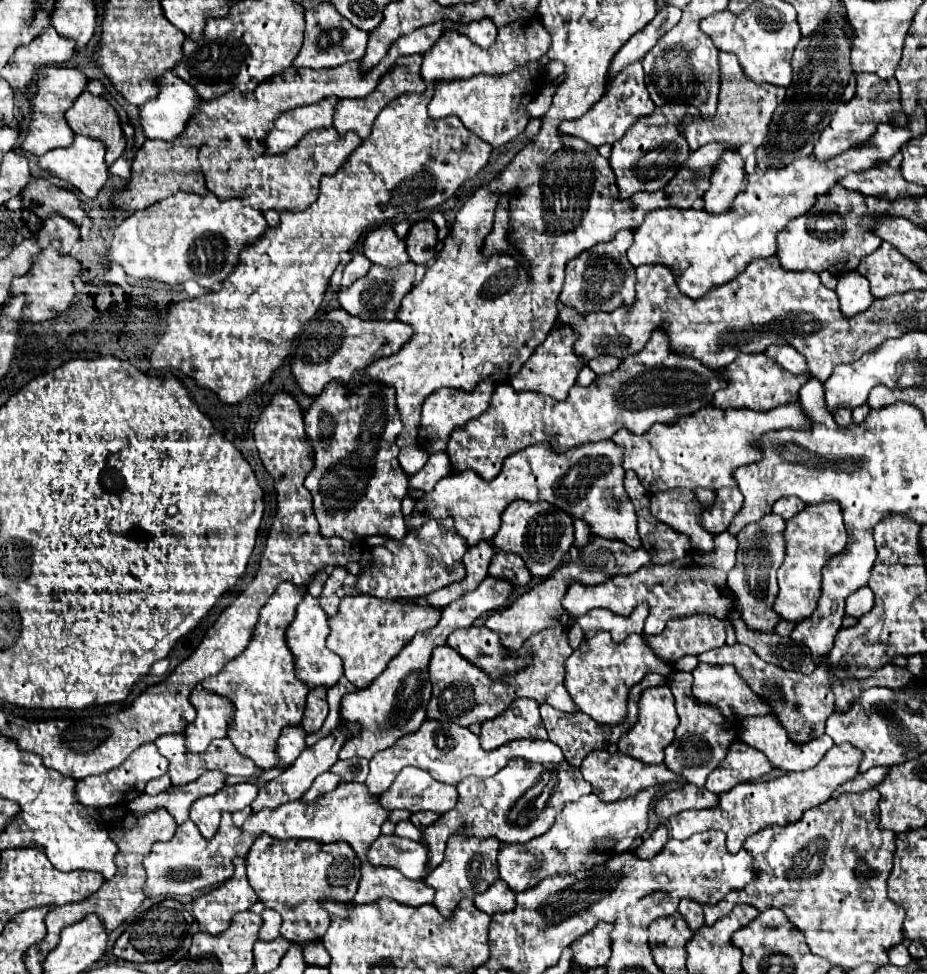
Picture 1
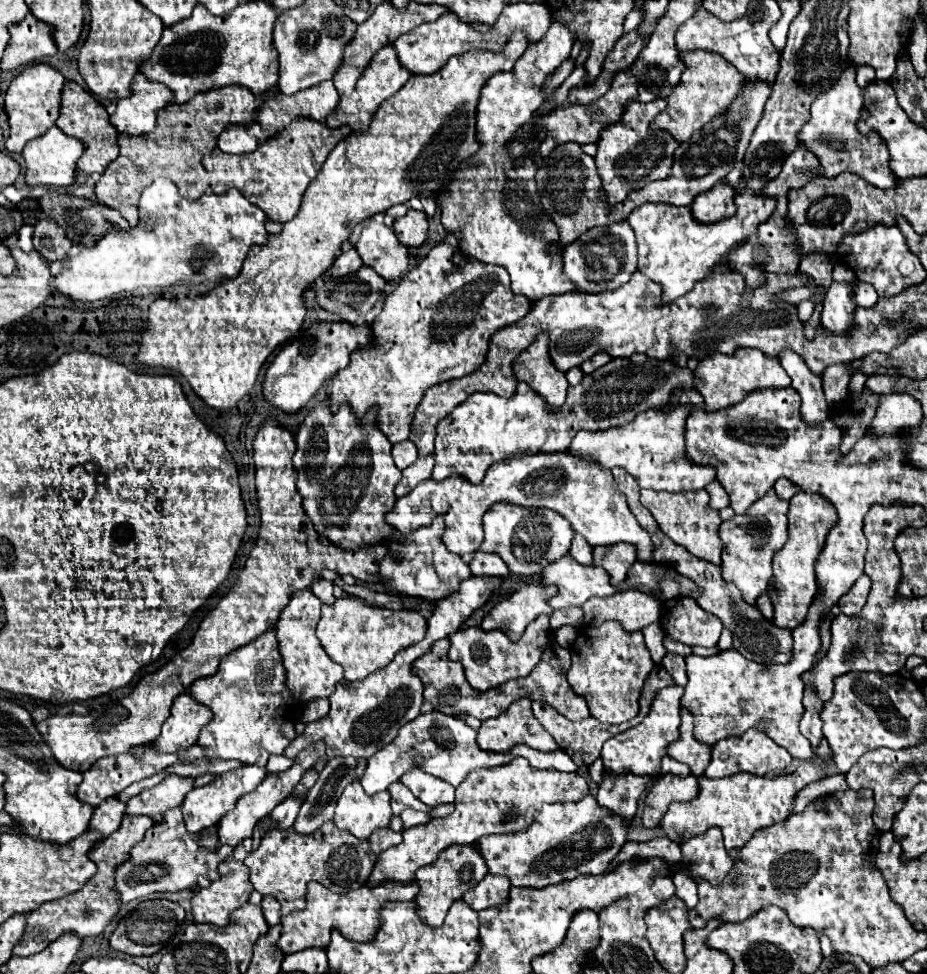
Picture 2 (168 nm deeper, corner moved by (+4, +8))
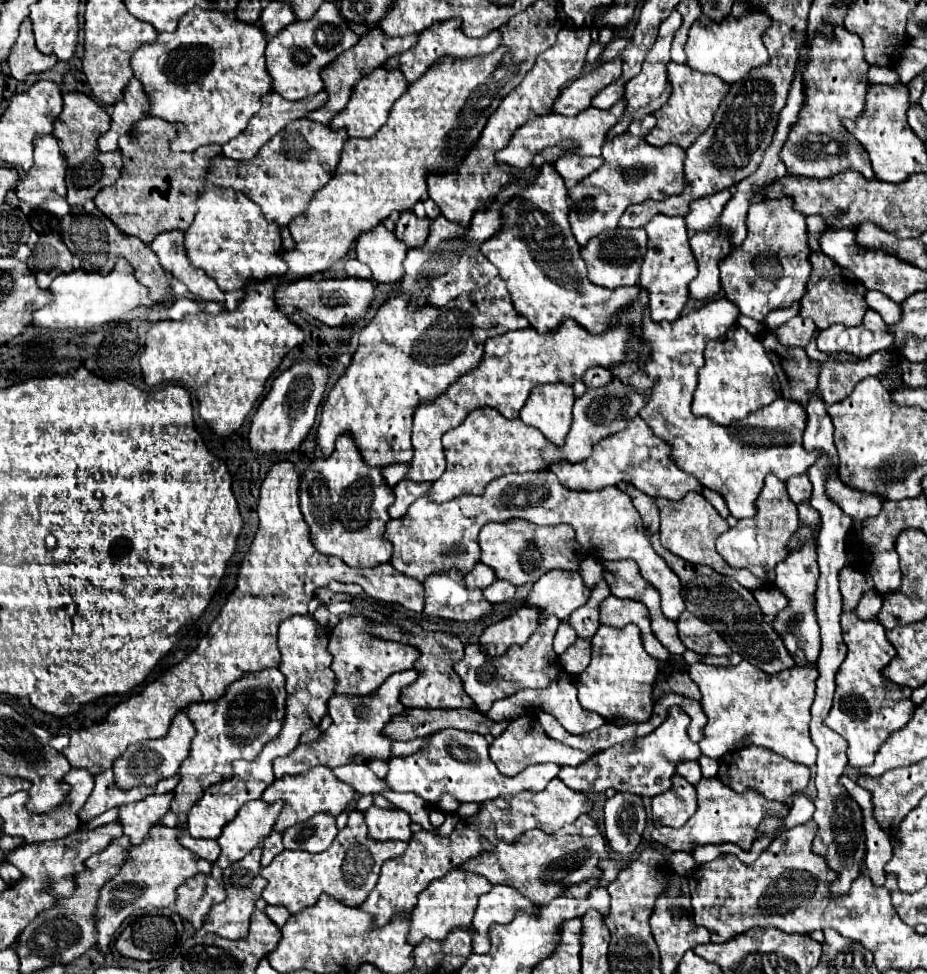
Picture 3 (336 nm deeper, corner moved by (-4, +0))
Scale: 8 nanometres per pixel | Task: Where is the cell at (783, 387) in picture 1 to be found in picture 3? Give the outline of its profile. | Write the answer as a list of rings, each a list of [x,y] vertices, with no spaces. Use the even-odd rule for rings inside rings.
[[[734,323],[720,339],[706,345],[704,359],[706,365],[698,371],[698,387],[692,401],[692,413],[696,417],[708,417],[718,425],[730,425],[732,419],[742,419],[754,409],[782,399],[778,377],[762,343],[738,323]]]

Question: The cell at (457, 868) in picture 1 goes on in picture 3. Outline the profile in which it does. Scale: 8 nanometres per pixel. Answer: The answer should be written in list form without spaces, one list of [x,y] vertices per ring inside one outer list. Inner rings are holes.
[[[462,867],[450,869],[450,873],[438,881],[432,881],[420,895],[418,905],[412,909],[412,925],[410,925],[410,943],[416,945],[422,939],[430,937],[436,941],[442,941],[452,927],[466,927],[472,923],[474,909],[478,903],[478,897],[488,893],[492,889],[492,883],[486,881],[486,877],[480,877],[478,873],[470,873]]]

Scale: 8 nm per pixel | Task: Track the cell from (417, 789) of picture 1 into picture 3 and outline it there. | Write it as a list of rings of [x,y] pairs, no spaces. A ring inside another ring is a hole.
[[[442,793],[440,799],[438,799],[438,803],[434,807],[438,807],[444,813],[454,813],[460,807],[460,801],[456,801],[456,797],[452,797],[450,793]]]

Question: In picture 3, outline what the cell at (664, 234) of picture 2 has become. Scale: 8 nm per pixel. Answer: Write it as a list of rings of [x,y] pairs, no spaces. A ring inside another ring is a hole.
[[[654,215],[644,227],[648,233],[648,251],[642,261],[640,285],[650,291],[650,313],[654,321],[674,321],[680,317],[690,291],[690,281],[698,275],[698,261],[688,245],[688,229],[684,217]]]

